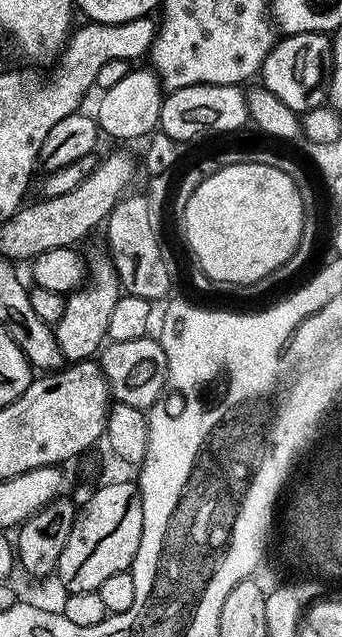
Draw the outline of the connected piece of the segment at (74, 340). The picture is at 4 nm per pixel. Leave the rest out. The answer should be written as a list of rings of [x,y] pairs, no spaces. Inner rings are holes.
[[[108,256],[90,260],[87,265],[87,280],[80,289],[74,289],[65,297],[63,319],[55,326],[59,351],[66,362],[87,361],[98,356],[107,341],[107,323],[115,312],[123,290],[112,260]]]

